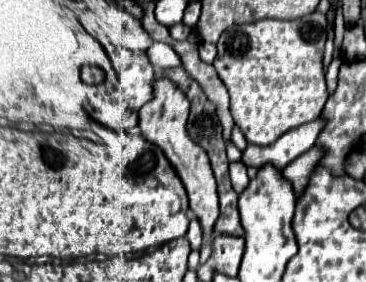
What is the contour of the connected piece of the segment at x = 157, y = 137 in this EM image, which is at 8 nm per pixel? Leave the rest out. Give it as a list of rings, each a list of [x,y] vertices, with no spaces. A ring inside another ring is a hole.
[[[155,78],[155,98],[139,110],[139,128],[141,128],[141,136],[145,140],[153,142],[155,146],[159,146],[163,150],[163,154],[167,156],[167,160],[173,164],[177,176],[181,178],[181,182],[187,190],[191,210],[199,218],[203,232],[211,234],[213,224],[219,216],[217,186],[215,186],[215,178],[213,178],[205,150],[201,146],[193,144],[187,134],[187,128],[185,128],[187,114],[189,114],[189,100],[185,98],[185,94],[173,82]]]

